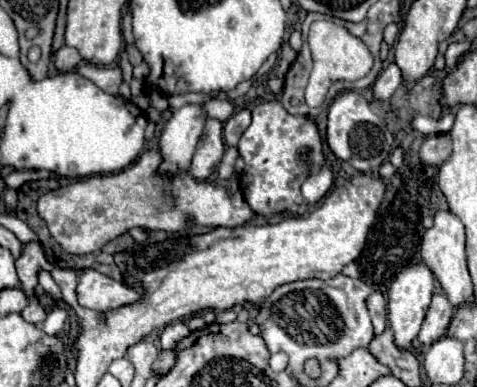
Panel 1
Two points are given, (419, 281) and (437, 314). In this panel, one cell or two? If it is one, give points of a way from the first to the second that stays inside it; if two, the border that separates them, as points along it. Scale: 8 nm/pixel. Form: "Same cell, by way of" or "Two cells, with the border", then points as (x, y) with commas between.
Two cells, with the border (415, 341), (416, 337), (419, 335), (421, 326), (423, 325), (423, 320), (427, 315), (427, 310), (431, 305), (434, 291), (438, 289)

